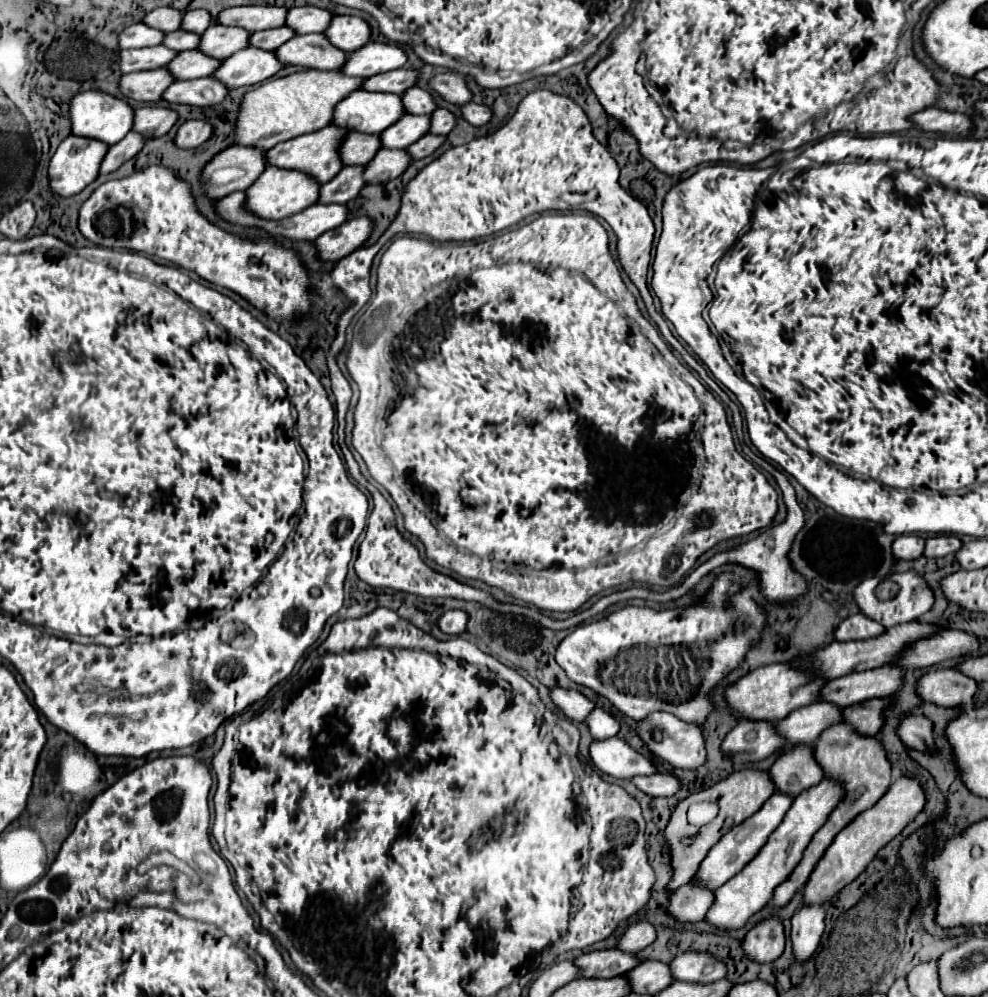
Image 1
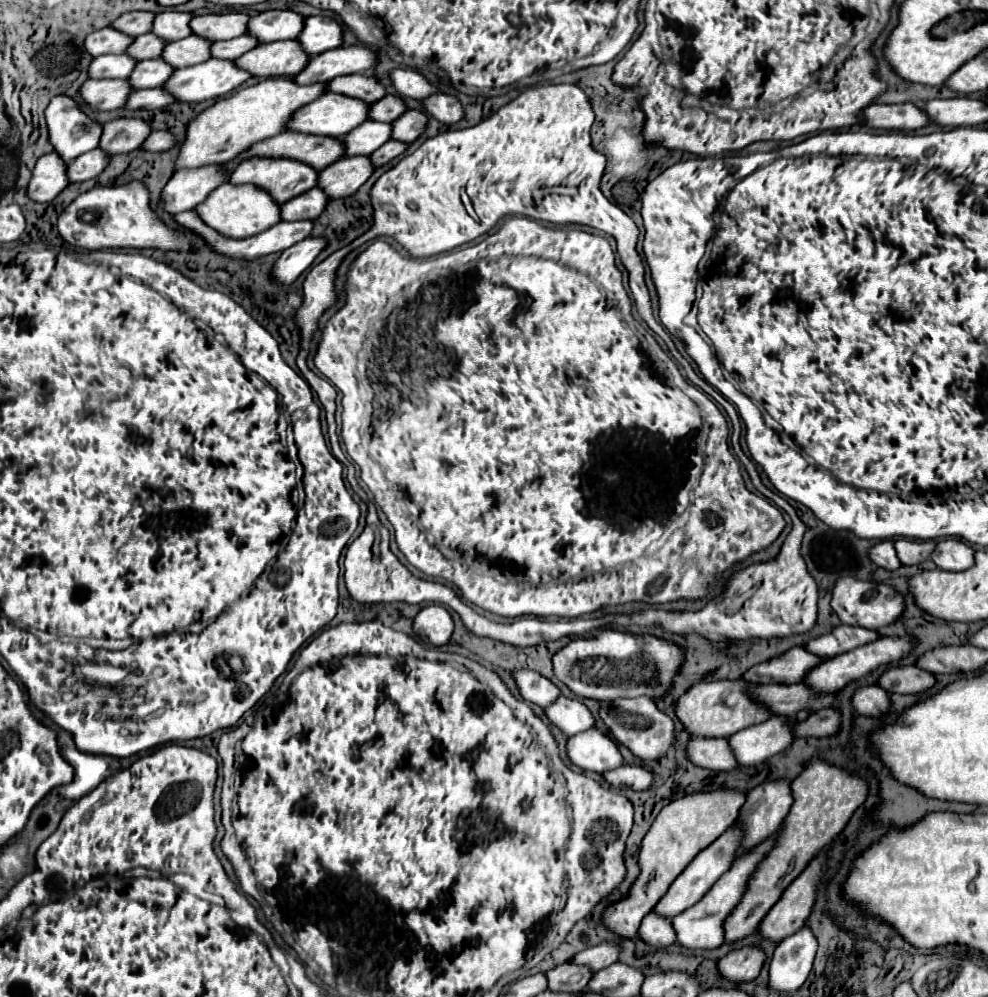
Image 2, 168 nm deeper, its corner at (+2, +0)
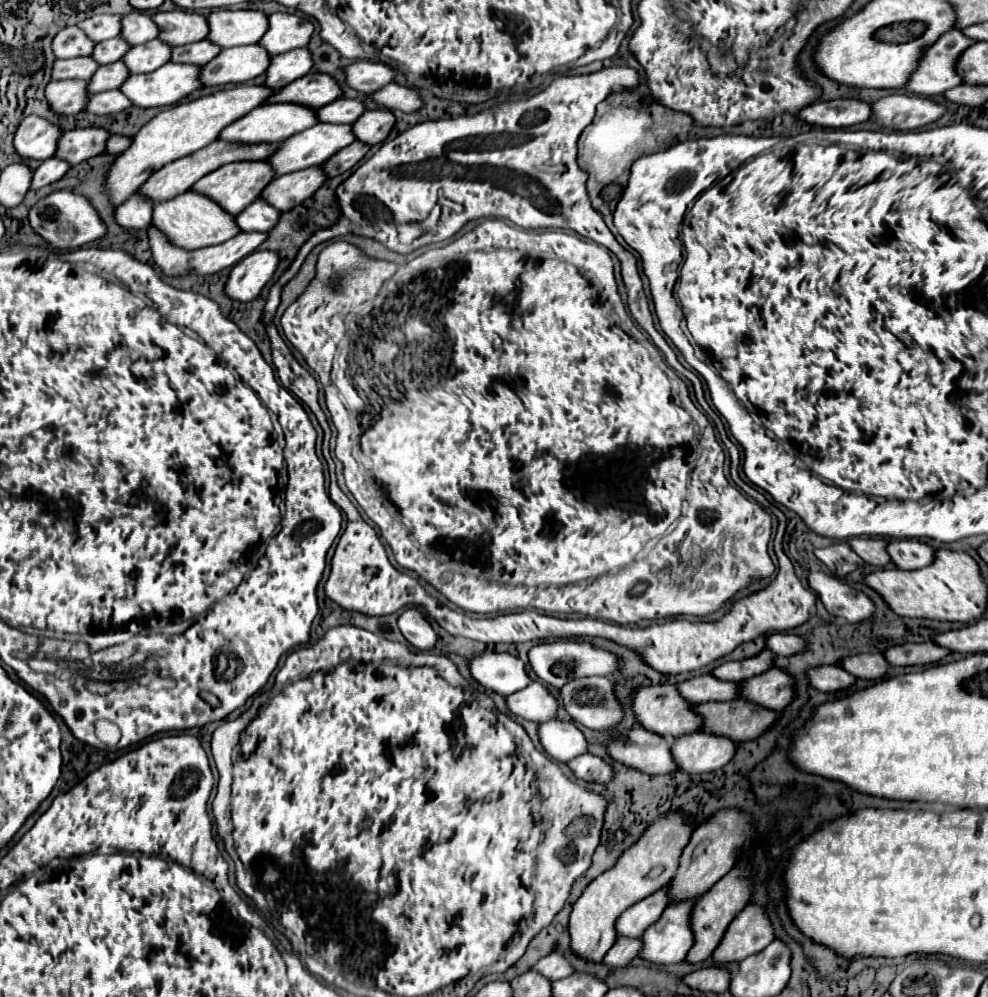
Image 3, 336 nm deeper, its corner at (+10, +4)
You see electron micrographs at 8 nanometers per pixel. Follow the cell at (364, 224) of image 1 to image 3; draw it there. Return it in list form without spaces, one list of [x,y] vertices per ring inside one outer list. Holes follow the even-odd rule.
[[[254,251],[238,261],[224,285],[224,293],[240,303],[248,303],[258,297],[262,287],[270,281],[278,267],[278,253],[274,251]]]

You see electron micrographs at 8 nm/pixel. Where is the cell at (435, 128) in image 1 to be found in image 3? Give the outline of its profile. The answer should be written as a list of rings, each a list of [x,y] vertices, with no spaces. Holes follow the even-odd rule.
[[[374,109],[374,111],[364,111],[354,123],[352,123],[352,133],[356,135],[358,141],[366,145],[376,145],[388,137],[388,133],[394,127],[394,115],[384,109]]]

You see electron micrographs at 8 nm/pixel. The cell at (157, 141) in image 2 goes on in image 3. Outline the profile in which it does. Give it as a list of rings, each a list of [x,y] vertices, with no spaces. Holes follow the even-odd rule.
[[[114,135],[106,141],[106,151],[104,153],[110,153],[110,155],[118,155],[120,151],[124,151],[124,147],[128,147],[130,143],[130,137],[122,137],[122,135]]]

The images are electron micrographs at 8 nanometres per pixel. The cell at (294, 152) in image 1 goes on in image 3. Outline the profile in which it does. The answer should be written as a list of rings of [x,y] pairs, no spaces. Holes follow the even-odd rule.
[[[234,161],[234,163],[228,163],[228,165],[218,167],[216,171],[204,175],[202,179],[198,179],[190,187],[190,191],[196,191],[196,193],[212,199],[226,213],[238,215],[244,207],[248,207],[250,203],[254,203],[258,199],[260,191],[272,181],[272,177],[274,177],[272,175],[272,169],[264,161]]]

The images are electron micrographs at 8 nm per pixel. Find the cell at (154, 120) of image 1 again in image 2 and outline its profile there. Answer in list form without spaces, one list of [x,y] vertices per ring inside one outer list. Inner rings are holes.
[[[120,117],[104,123],[100,149],[108,151],[110,155],[128,153],[140,149],[150,133],[152,133],[152,125],[148,121],[134,117]]]

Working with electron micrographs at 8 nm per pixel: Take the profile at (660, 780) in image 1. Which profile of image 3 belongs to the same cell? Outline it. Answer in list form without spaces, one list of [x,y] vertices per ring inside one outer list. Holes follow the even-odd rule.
[[[588,753],[570,759],[566,765],[578,779],[588,781],[588,783],[608,783],[612,779],[612,765]]]

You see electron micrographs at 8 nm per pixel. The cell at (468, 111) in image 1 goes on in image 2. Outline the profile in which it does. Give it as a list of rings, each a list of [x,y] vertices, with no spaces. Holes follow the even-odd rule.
[[[444,93],[432,95],[424,101],[424,107],[432,117],[436,117],[446,125],[452,125],[464,119],[464,107],[454,95],[444,95]]]

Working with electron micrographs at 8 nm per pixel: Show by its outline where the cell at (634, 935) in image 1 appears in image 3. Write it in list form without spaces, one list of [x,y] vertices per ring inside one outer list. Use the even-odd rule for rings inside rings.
[[[550,953],[550,955],[542,957],[536,965],[532,965],[532,969],[538,971],[548,981],[558,981],[558,979],[572,975],[572,967],[560,953]]]

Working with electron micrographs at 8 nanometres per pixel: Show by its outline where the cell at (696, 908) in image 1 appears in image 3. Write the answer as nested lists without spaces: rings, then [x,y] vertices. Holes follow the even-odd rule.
[[[618,939],[610,951],[604,955],[602,963],[610,969],[626,967],[640,951],[640,939]]]

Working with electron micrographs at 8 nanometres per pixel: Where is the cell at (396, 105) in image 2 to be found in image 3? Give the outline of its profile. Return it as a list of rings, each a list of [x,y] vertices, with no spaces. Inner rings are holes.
[[[336,99],[314,111],[320,123],[354,123],[364,113],[364,105],[356,99]]]

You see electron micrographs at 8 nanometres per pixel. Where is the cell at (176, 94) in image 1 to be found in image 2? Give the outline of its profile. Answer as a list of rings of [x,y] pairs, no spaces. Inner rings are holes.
[[[140,89],[140,91],[134,91],[132,93],[132,99],[128,99],[126,107],[128,109],[162,109],[166,105],[172,105],[176,103],[176,97],[170,95],[166,89]]]

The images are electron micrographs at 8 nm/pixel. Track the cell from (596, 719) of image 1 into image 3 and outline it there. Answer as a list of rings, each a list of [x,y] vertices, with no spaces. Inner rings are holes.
[[[530,683],[528,687],[508,695],[506,707],[510,713],[536,723],[556,717],[556,701],[540,683]]]

